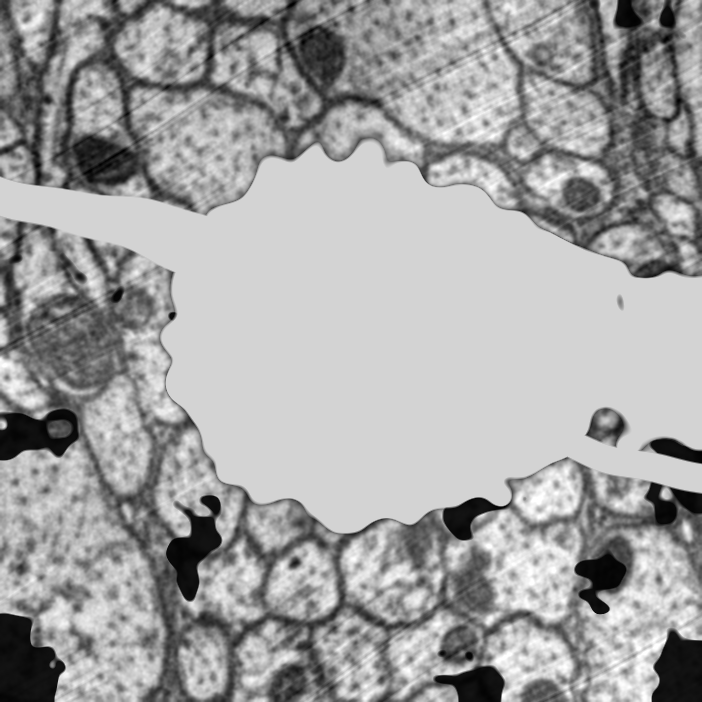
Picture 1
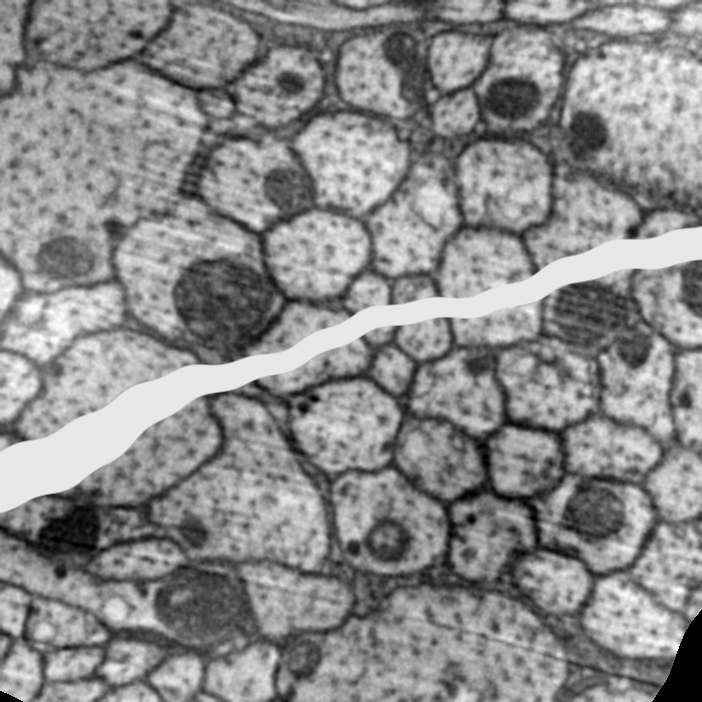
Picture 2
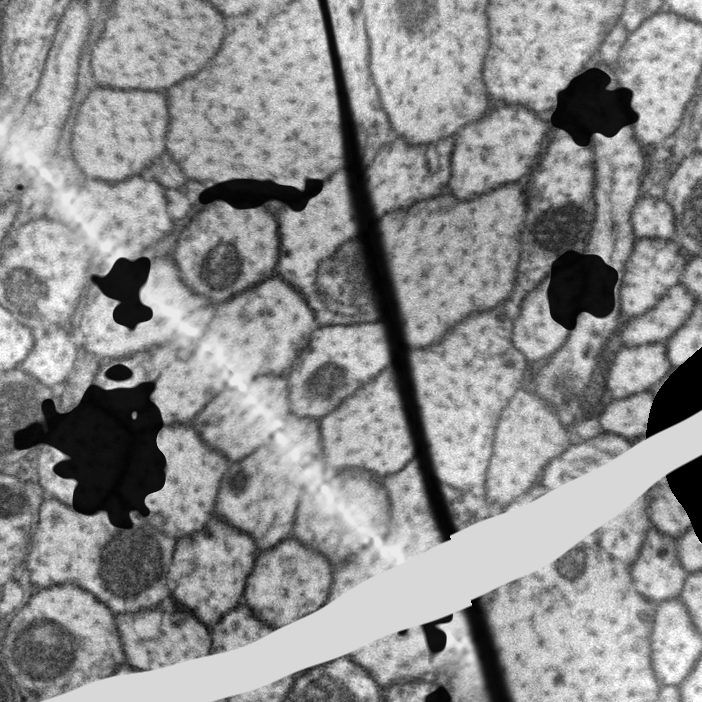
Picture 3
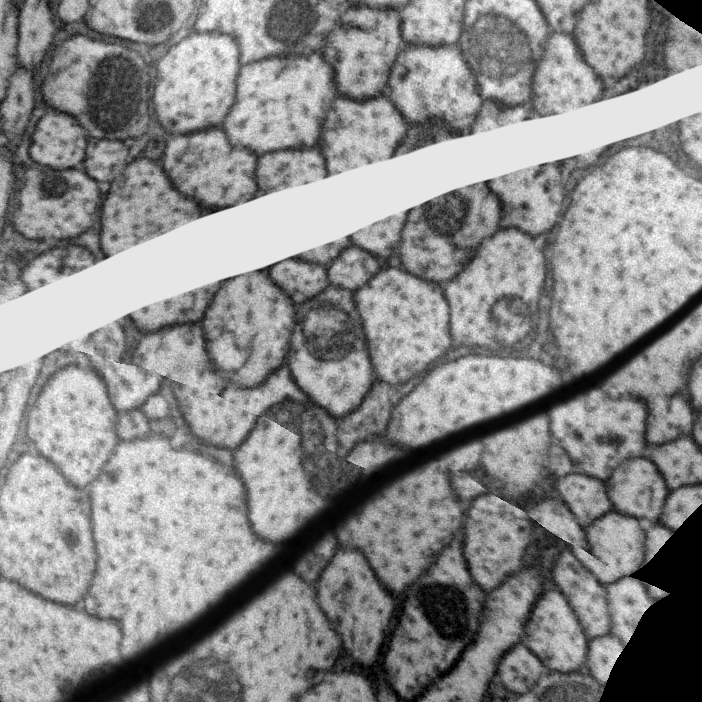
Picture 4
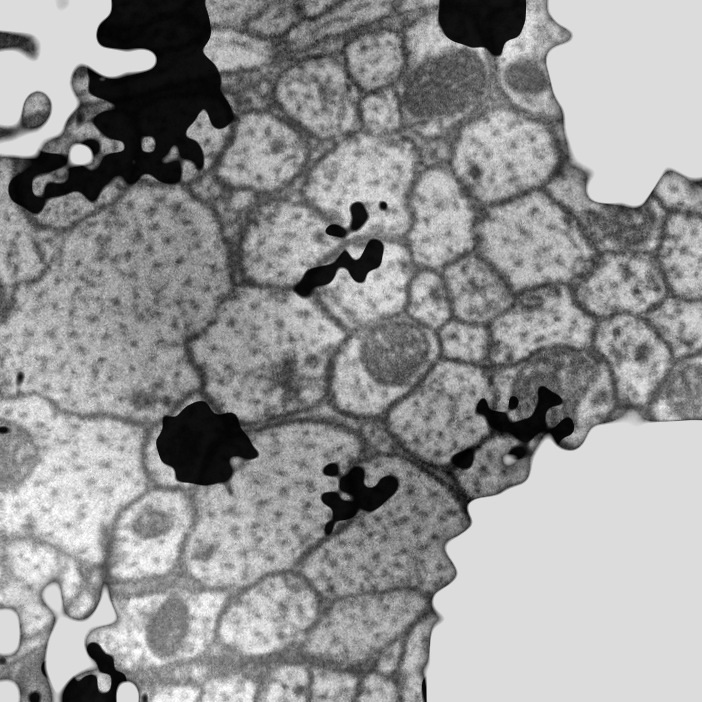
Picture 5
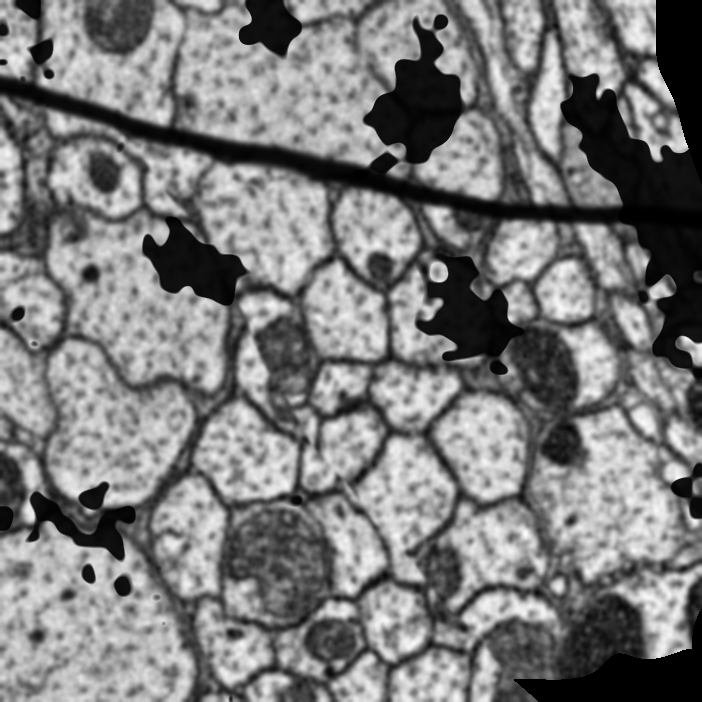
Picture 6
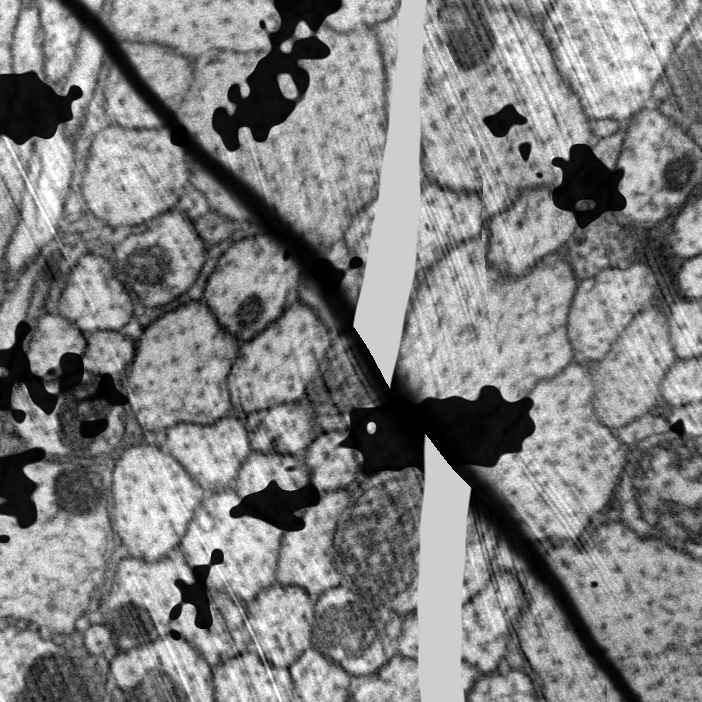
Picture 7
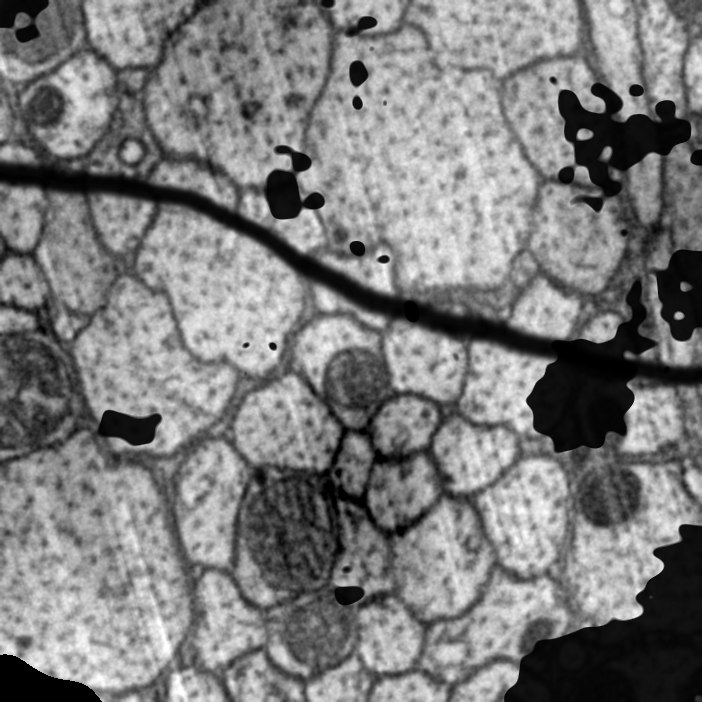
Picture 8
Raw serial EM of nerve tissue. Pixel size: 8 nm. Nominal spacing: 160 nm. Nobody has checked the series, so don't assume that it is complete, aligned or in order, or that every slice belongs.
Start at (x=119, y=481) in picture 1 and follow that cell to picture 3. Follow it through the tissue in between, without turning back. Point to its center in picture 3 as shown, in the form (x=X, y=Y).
(x=529, y=436)

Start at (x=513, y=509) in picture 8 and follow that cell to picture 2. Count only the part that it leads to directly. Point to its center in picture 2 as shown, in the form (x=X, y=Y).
(x=509, y=184)

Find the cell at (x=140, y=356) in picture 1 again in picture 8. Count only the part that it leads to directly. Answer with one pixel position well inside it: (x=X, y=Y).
(x=132, y=367)

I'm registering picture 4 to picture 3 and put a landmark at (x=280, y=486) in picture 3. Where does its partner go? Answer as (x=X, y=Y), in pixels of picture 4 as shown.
(x=383, y=225)

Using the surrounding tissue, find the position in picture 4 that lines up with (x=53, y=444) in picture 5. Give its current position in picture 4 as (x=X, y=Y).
(x=236, y=627)

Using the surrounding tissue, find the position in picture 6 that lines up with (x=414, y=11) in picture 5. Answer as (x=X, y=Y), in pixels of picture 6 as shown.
(x=616, y=330)

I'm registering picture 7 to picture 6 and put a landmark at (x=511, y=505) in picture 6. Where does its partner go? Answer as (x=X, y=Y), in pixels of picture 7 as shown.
(x=135, y=549)

